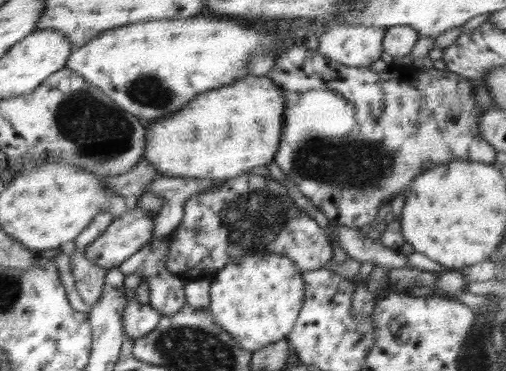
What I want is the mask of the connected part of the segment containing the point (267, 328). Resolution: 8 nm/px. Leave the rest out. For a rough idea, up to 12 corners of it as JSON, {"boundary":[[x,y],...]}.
{"boundary":[[265,251],[210,282],[213,320],[251,352],[288,338],[305,296]]}

